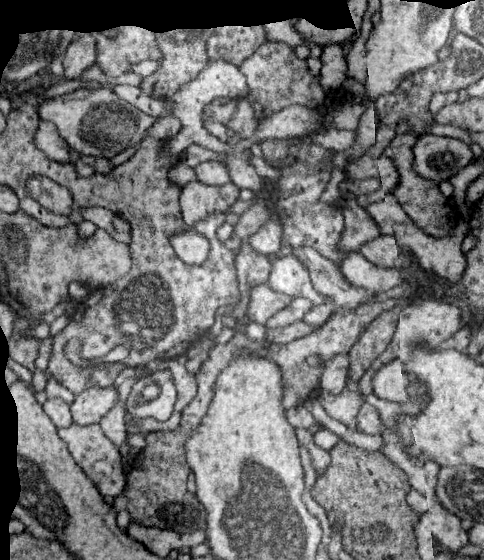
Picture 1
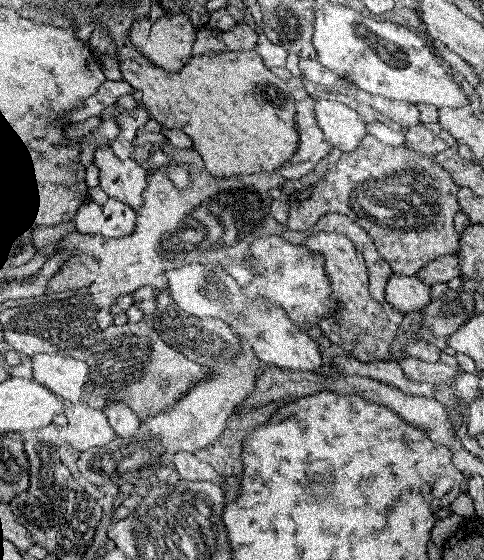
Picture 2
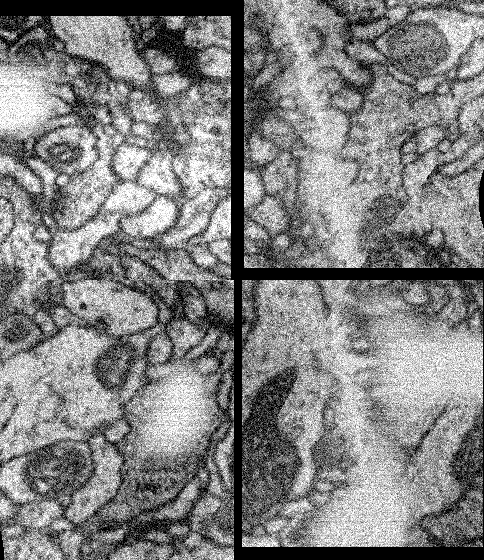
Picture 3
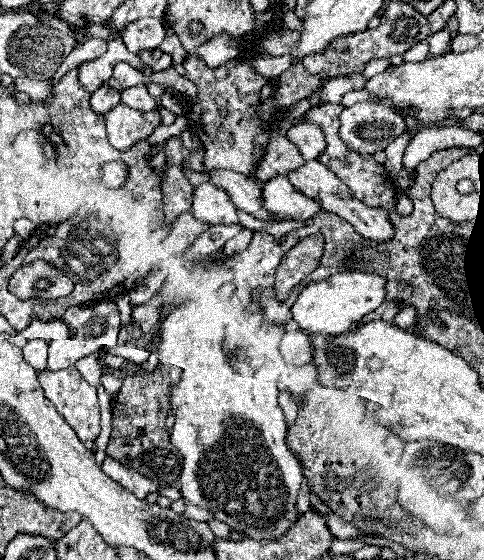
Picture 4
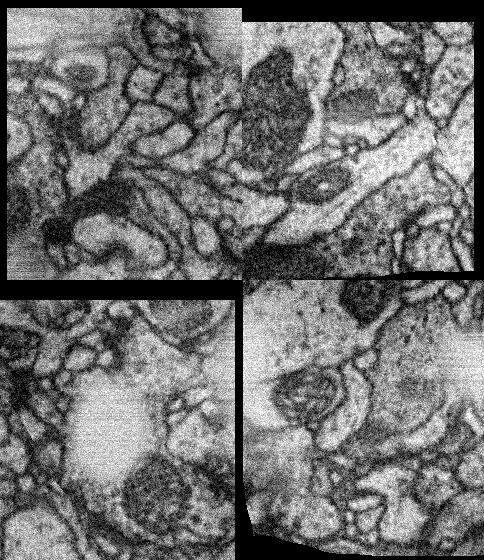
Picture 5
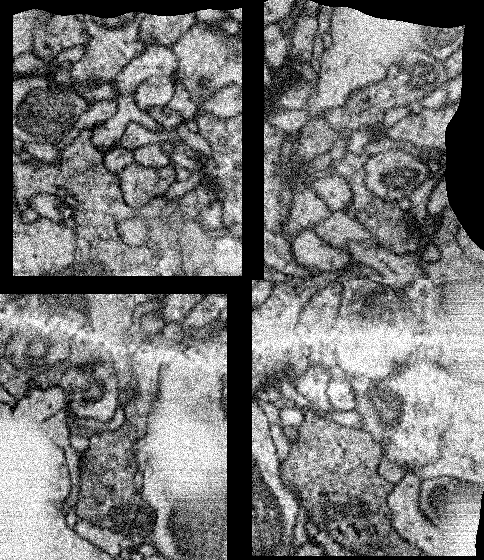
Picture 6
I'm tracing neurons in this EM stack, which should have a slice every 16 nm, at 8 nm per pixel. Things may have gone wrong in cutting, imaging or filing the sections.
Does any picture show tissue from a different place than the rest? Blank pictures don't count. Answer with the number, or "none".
2

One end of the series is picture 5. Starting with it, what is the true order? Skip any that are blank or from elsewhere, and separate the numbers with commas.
5, 1, 3, 6, 4

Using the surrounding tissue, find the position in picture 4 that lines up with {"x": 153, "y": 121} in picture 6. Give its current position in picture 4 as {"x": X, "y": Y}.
{"x": 142, "y": 63}

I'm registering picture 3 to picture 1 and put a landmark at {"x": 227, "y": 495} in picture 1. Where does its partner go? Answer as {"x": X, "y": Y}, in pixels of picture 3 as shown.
{"x": 290, "y": 433}

